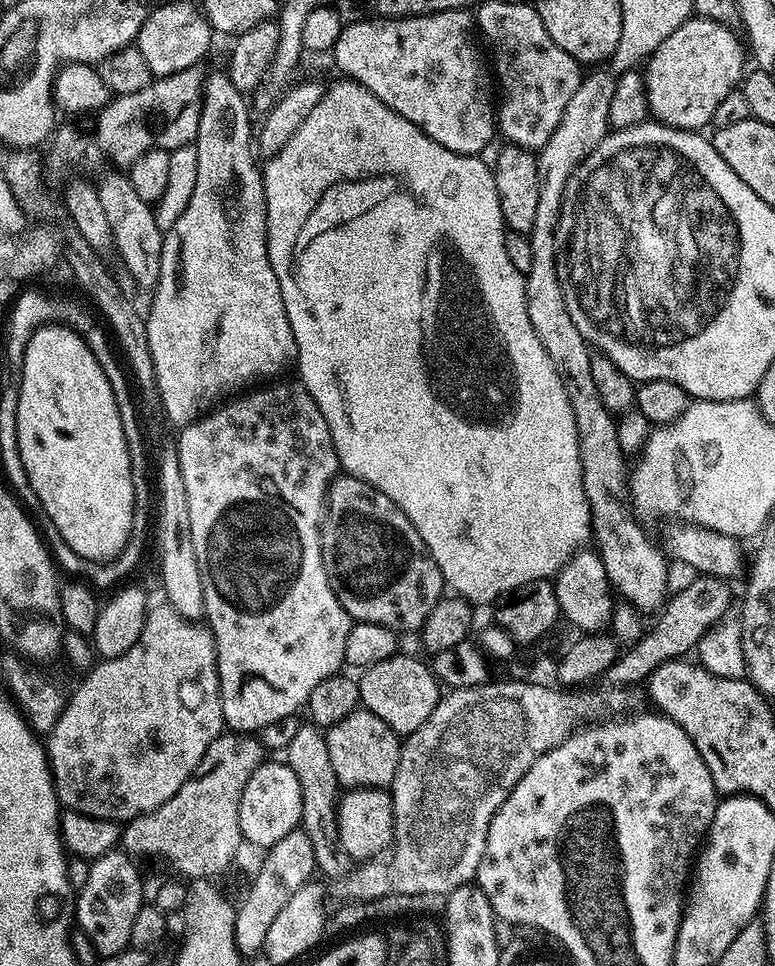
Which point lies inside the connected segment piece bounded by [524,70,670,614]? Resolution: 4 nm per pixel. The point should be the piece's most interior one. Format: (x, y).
(638, 570)

